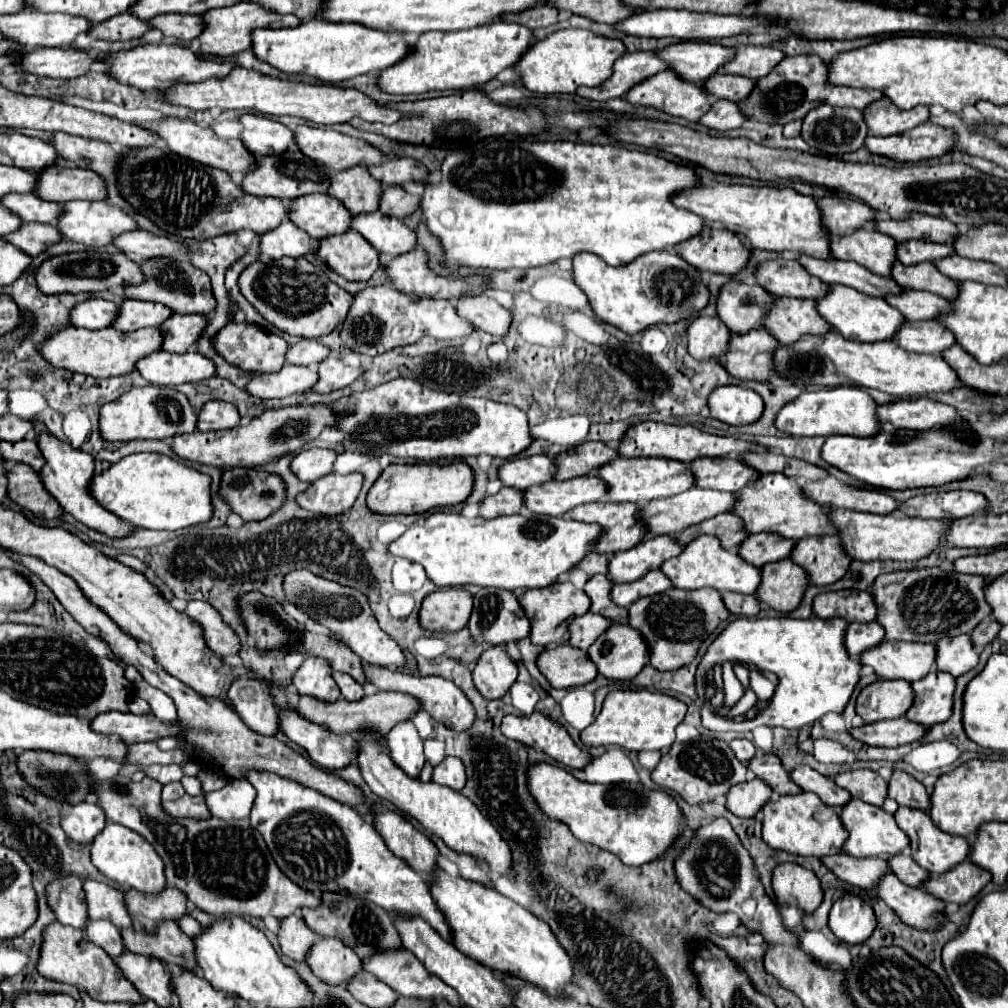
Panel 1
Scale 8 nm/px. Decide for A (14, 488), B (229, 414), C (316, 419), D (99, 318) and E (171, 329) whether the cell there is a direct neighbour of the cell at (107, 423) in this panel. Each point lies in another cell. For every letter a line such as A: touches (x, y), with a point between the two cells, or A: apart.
A: apart
B: touches (196, 420)
C: touches (183, 433)
D: apart
E: apart

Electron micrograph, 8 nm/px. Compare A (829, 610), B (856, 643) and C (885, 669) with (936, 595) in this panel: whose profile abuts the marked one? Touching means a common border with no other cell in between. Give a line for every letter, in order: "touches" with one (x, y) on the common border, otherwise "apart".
A: touches (875, 604)
B: touches (881, 627)
C: touches (909, 641)

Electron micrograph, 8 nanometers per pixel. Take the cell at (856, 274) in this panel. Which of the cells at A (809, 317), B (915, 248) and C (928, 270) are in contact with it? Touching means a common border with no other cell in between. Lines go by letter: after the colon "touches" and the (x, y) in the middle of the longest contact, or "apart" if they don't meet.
A: apart
B: apart
C: touches (898, 282)

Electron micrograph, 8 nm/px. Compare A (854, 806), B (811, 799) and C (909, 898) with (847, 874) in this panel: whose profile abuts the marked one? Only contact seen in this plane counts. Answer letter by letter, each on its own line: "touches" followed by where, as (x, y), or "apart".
A: touches (863, 857)
B: touches (831, 854)
C: touches (879, 880)

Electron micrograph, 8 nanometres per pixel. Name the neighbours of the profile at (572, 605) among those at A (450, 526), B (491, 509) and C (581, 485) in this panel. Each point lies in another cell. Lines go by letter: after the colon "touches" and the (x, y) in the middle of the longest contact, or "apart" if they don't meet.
A: touches (541, 588)
B: apart
C: apart

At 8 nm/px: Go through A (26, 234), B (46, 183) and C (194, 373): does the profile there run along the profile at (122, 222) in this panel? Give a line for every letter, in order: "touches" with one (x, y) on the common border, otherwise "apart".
A: touches (60, 232)
B: touches (84, 199)
C: apart

